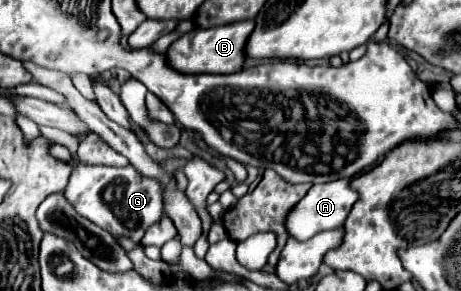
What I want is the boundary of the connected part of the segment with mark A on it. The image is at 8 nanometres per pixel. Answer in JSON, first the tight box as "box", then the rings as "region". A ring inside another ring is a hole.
{"box":[289,178,359,240],"region":[[[341,178],[335,182],[311,186],[311,190],[297,204],[297,208],[293,208],[293,212],[289,212],[289,234],[299,240],[309,240],[317,232],[343,226],[343,222],[345,222],[347,214],[351,212],[353,204],[357,202],[357,198],[359,198],[359,194],[357,194],[357,190],[351,188],[351,178]]]}

